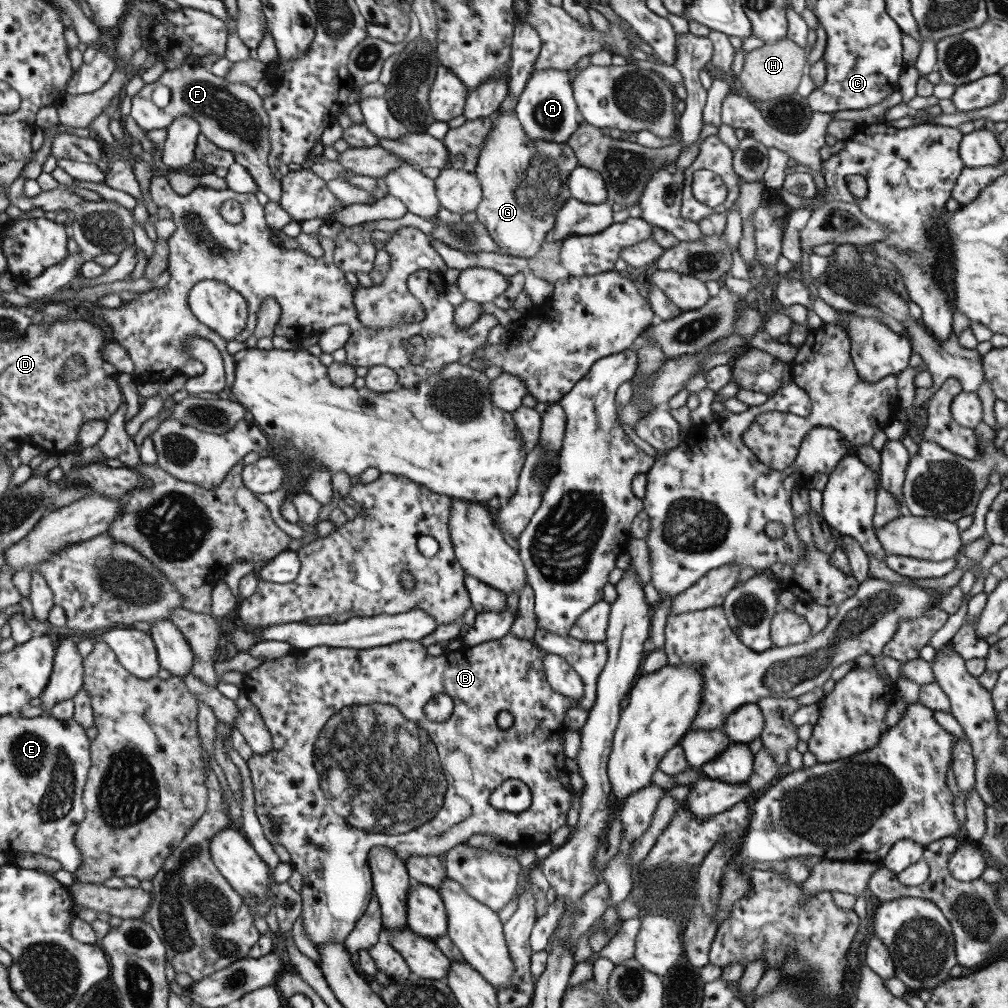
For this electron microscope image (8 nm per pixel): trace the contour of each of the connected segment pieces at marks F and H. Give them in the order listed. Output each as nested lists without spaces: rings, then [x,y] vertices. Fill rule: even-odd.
[[[185,62],[180,68],[161,69],[155,82],[145,84],[131,99],[129,116],[141,130],[167,129],[173,120],[181,115],[189,115],[199,125],[199,133],[207,141],[222,150],[229,150],[234,163],[247,169],[258,190],[269,201],[278,202],[281,189],[280,181],[271,177],[273,171],[266,166],[269,153],[267,127],[269,118],[261,106],[261,100],[252,88],[253,85],[229,84],[219,76],[213,76],[207,67]],[[159,86],[169,89],[169,101],[165,108],[157,108],[151,101],[153,90]]]
[[[786,37],[774,43],[764,43],[759,48],[745,52],[743,58],[742,69],[737,78],[741,82],[742,91],[754,102],[795,95],[797,85],[807,67],[803,48]]]

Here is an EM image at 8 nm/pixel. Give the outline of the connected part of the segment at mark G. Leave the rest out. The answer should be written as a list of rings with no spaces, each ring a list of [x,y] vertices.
[[[493,112],[491,114],[491,130],[483,138],[481,152],[472,170],[481,189],[481,200],[475,213],[477,221],[485,230],[500,252],[513,257],[528,259],[540,249],[540,244],[549,230],[555,225],[555,213],[570,197],[567,188],[569,172],[578,166],[574,153],[565,143],[545,142],[545,140],[529,140],[521,130],[515,112]]]

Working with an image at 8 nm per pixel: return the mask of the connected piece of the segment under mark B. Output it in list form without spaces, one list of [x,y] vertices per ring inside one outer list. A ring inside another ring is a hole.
[[[509,634],[483,642],[477,646],[460,648],[457,650],[444,650],[439,656],[427,654],[423,645],[417,641],[401,640],[386,646],[364,648],[337,648],[315,646],[307,650],[291,648],[286,655],[278,659],[263,661],[251,671],[244,673],[244,678],[239,683],[241,693],[246,694],[247,700],[259,712],[264,725],[271,735],[272,749],[266,754],[253,753],[246,762],[252,782],[254,794],[254,811],[262,828],[263,837],[271,844],[281,845],[290,856],[290,867],[297,870],[302,876],[301,888],[298,890],[302,898],[301,918],[303,930],[308,941],[316,946],[321,943],[342,943],[348,932],[363,911],[367,908],[372,892],[372,879],[368,869],[368,852],[377,846],[391,849],[403,862],[408,856],[434,856],[442,858],[453,846],[466,843],[470,836],[478,832],[486,832],[498,842],[519,849],[536,849],[548,842],[550,836],[565,823],[567,810],[571,804],[571,797],[579,795],[571,789],[568,771],[565,769],[563,750],[564,731],[563,718],[565,711],[575,705],[565,696],[553,692],[546,681],[541,657],[544,651],[539,650],[531,641],[517,639]],[[432,693],[442,693],[449,696],[452,701],[452,712],[447,720],[433,722],[425,718],[423,708],[431,699]],[[507,711],[513,716],[513,724],[503,729],[495,722],[497,712]],[[507,779],[520,780],[527,786],[531,793],[529,806],[518,813],[510,813],[491,806],[489,795],[502,782]],[[270,820],[277,824],[278,831],[274,833],[270,828]]]

